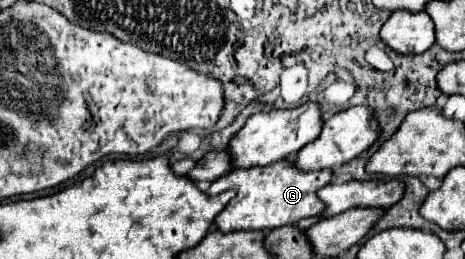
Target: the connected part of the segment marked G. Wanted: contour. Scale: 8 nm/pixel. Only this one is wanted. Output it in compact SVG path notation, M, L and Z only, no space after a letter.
M279 160L269 166L251 166L251 168L233 168L229 174L217 178L207 194L221 194L235 188L237 196L227 204L227 208L215 218L215 224L221 232L233 230L273 230L279 226L295 224L303 218L321 216L325 204L319 200L317 190L329 184L333 170L303 172L289 160Z

